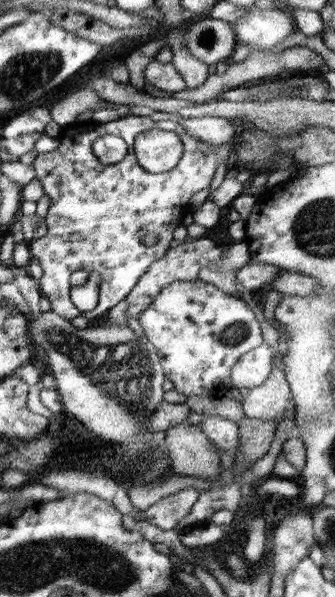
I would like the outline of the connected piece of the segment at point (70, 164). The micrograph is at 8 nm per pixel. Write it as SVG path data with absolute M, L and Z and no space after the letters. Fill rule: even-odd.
M133 114L109 123L70 125L57 139L61 142L57 150L39 154L33 159L36 179L43 184L43 192L51 204L43 219L48 225L47 234L29 241L28 247L32 257L38 259L43 268L38 284L42 297L50 303L50 310L69 321L79 316L93 319L123 301L139 283L140 277L168 253L173 231L184 225L182 219L186 215L193 213L191 197L209 187L217 166L225 164L232 167L233 142L213 147L189 135L179 123L155 123L149 117ZM151 129L173 131L180 137L184 153L172 171L149 173L139 166L133 153L135 137ZM105 135L123 138L129 149L123 161L102 167L96 163L92 143ZM147 233L157 233L159 236L157 243L151 247L141 240ZM83 269L100 273L102 279L98 304L88 312L77 309L69 299L71 275Z

